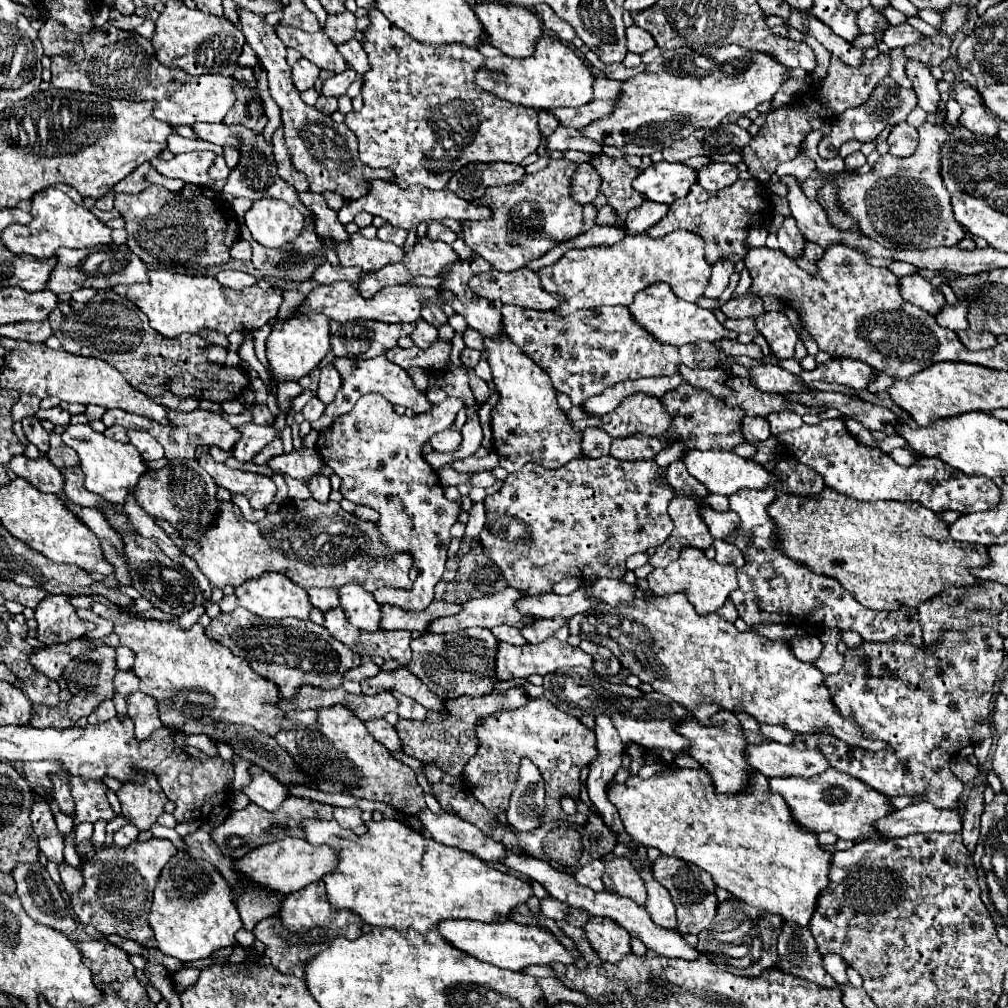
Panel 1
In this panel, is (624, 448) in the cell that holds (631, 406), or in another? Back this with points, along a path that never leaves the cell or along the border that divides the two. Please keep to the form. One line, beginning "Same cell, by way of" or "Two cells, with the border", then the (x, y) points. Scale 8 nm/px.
Two cells, with the border (612, 440), (630, 438), (630, 436), (636, 434), (641, 434), (647, 436), (648, 438), (665, 438)

